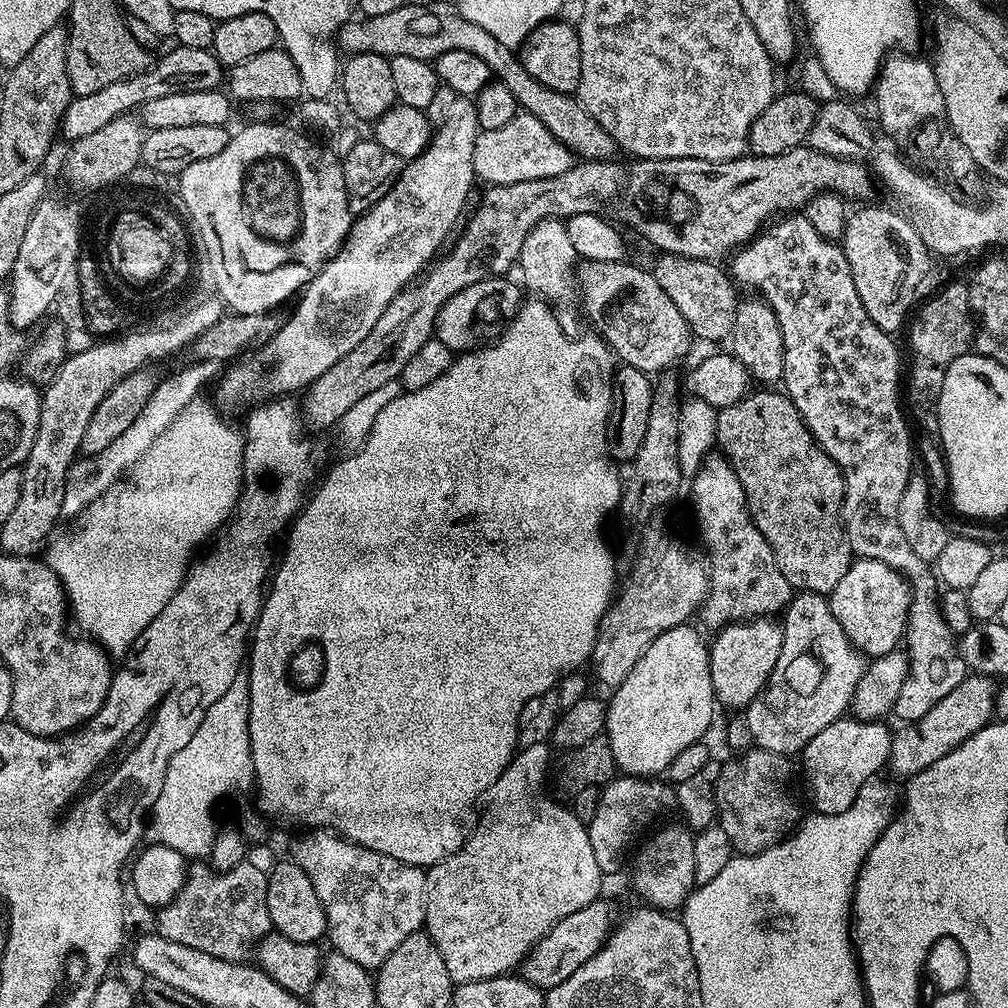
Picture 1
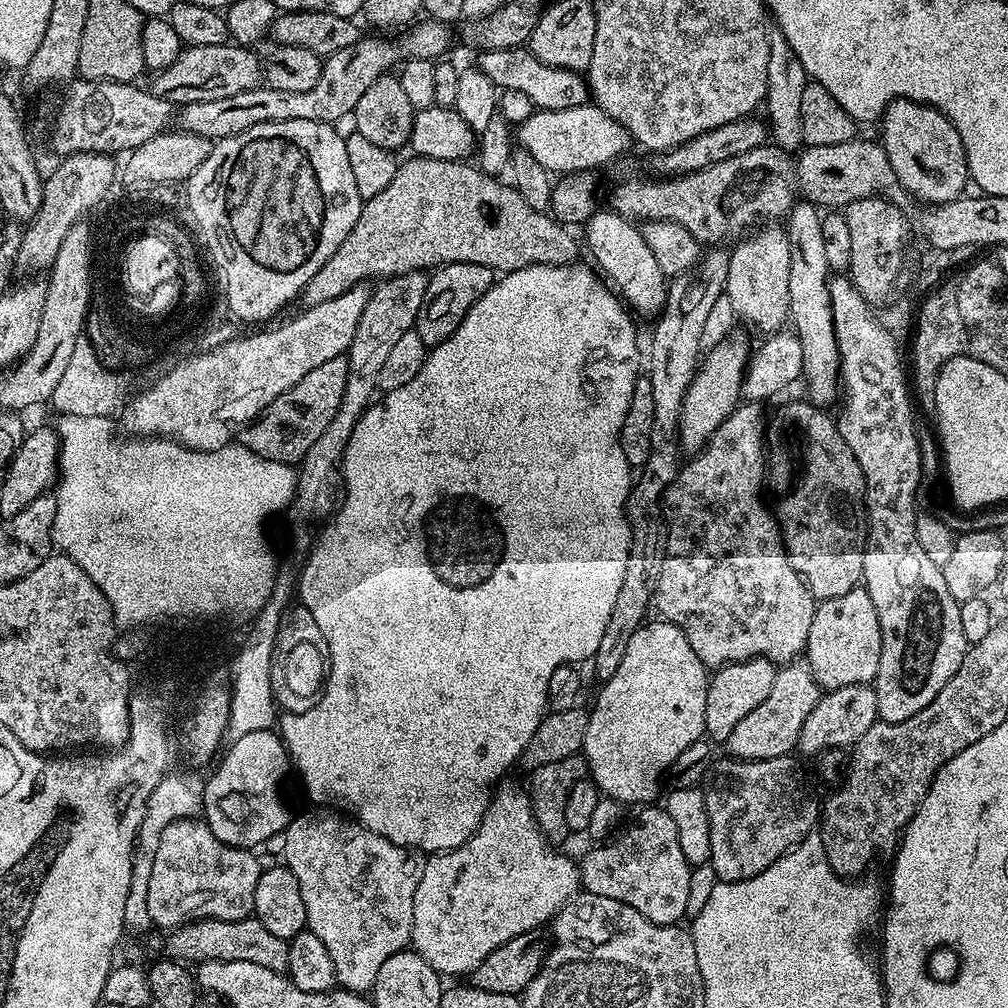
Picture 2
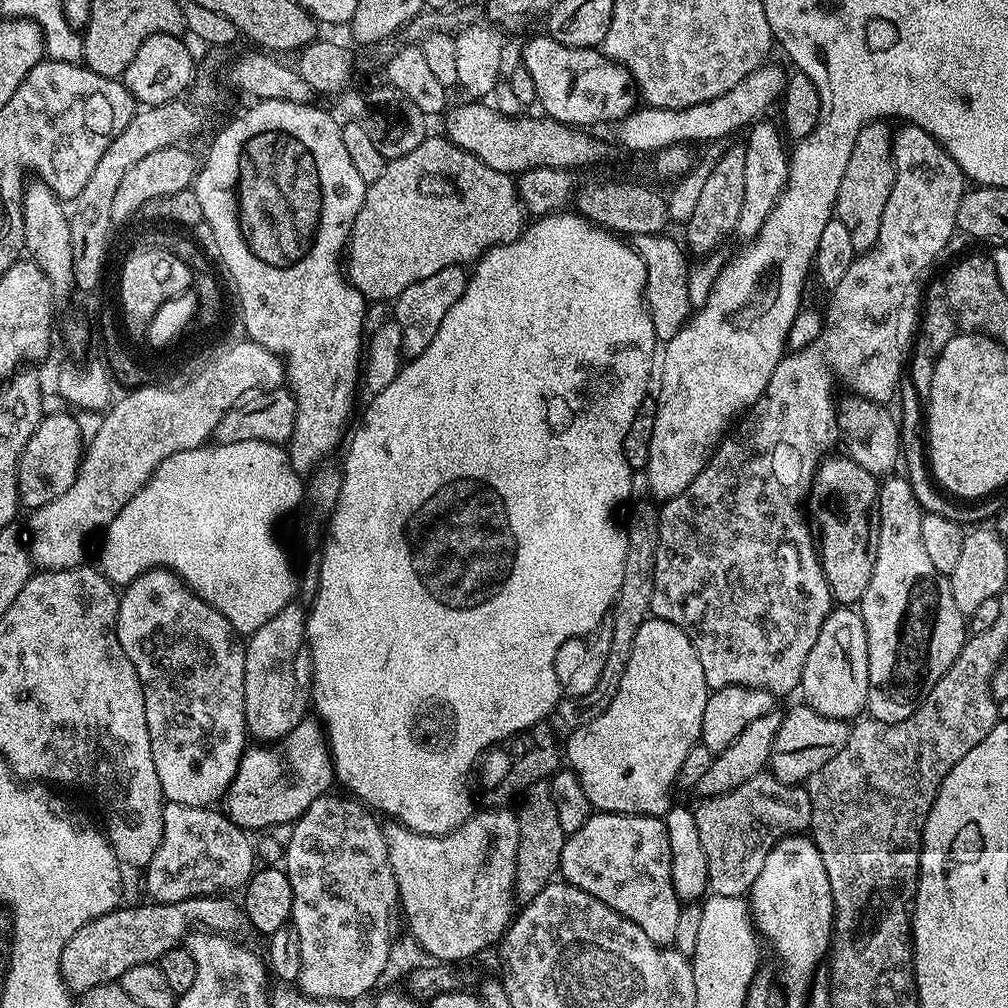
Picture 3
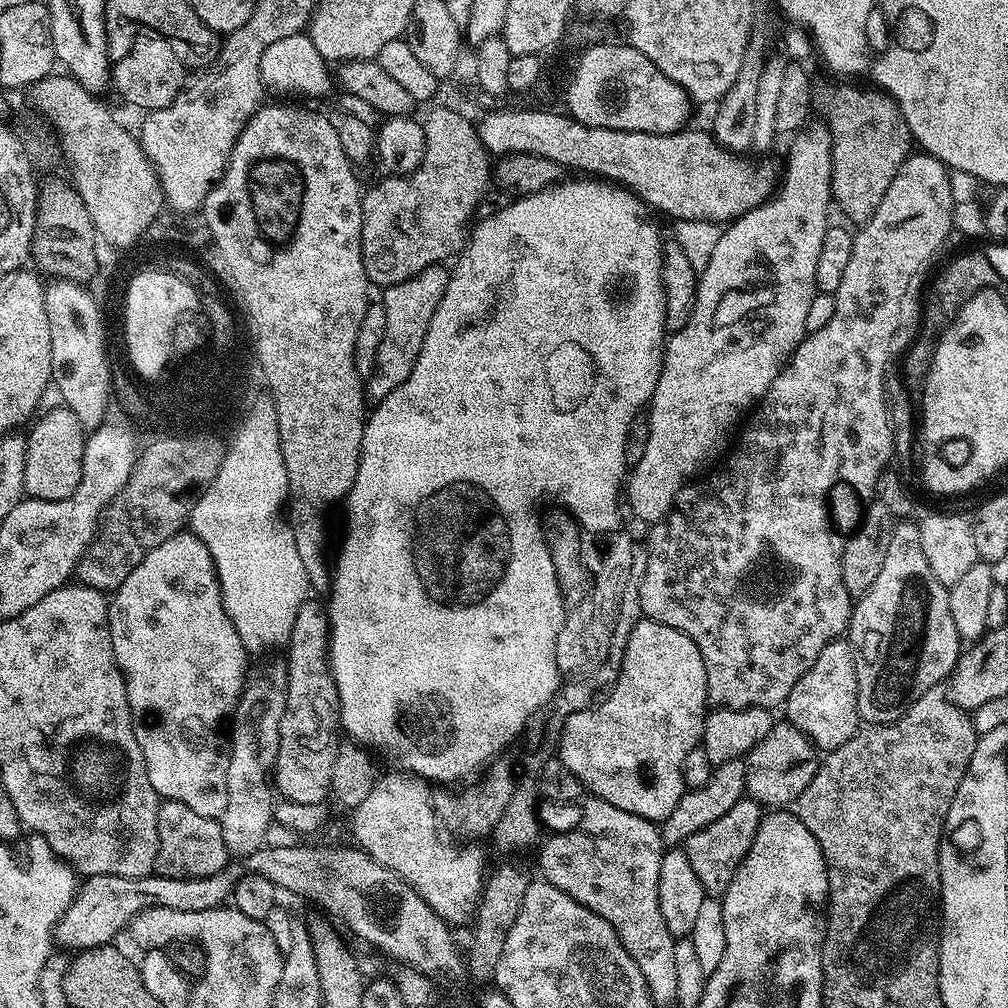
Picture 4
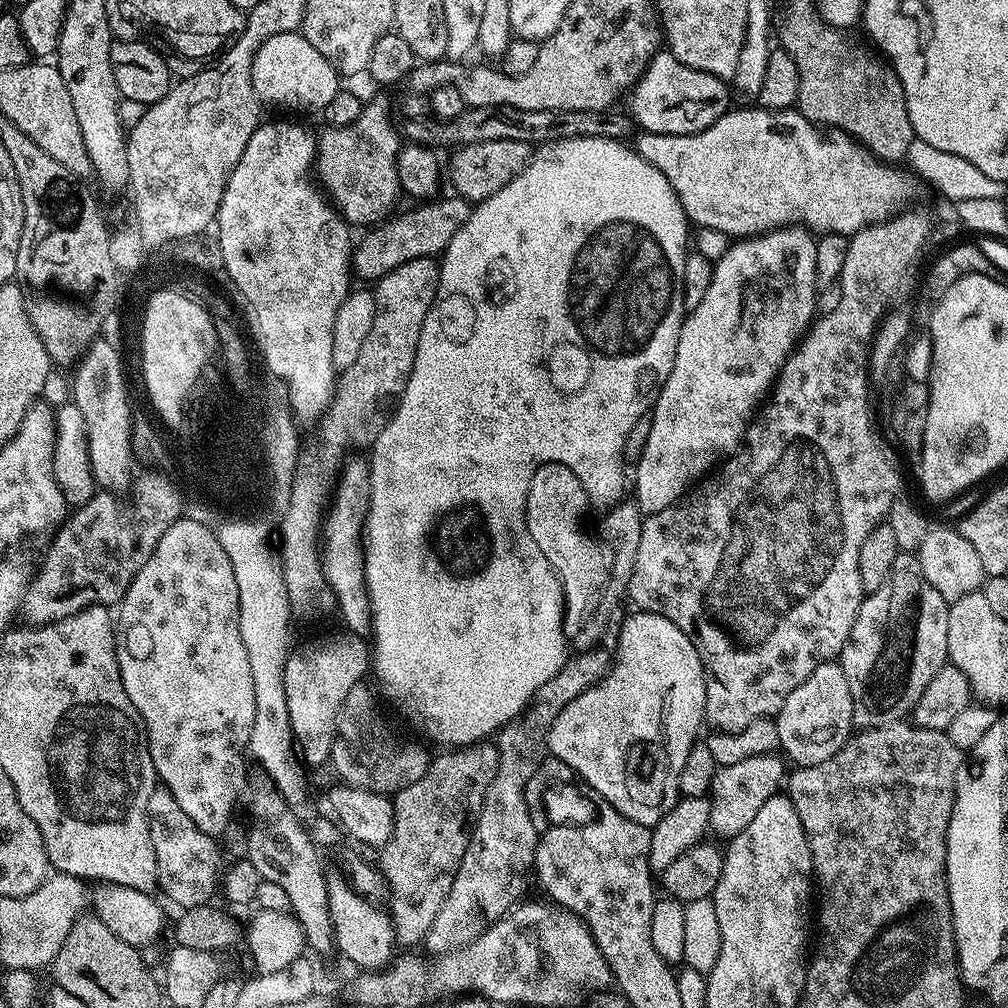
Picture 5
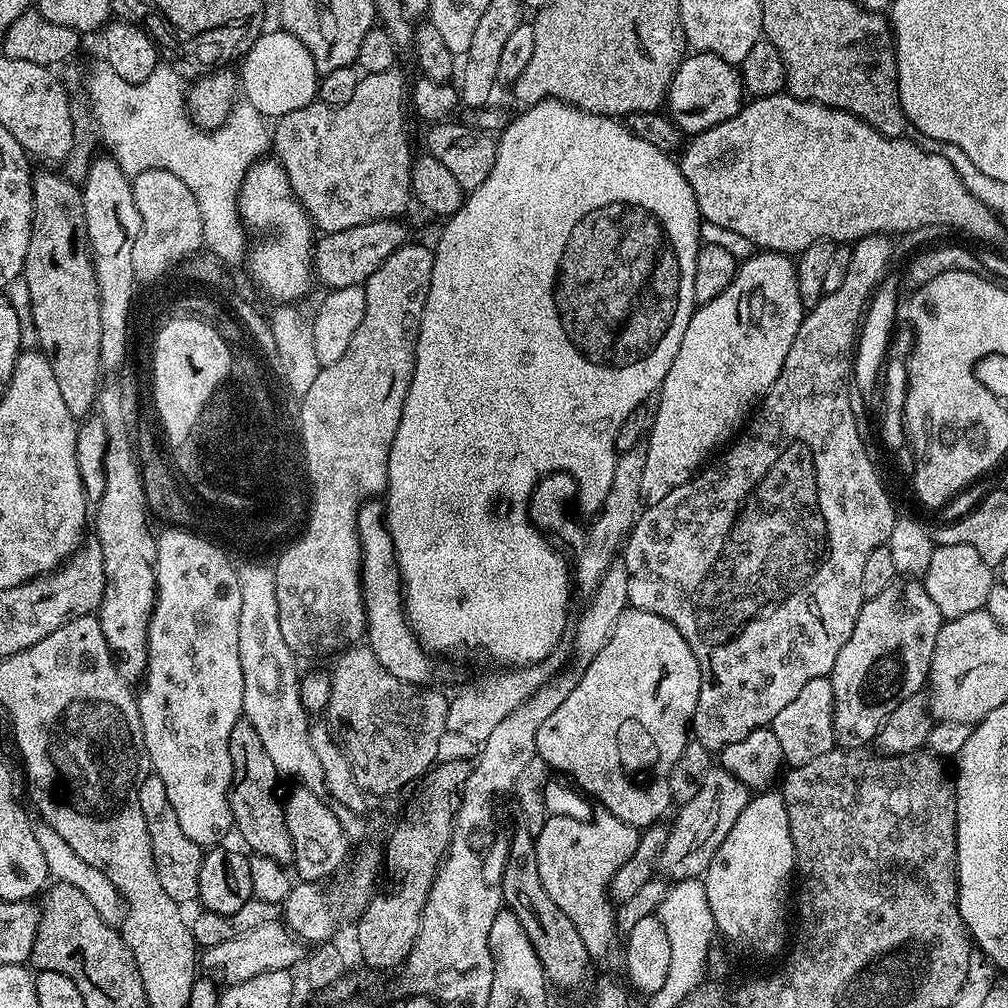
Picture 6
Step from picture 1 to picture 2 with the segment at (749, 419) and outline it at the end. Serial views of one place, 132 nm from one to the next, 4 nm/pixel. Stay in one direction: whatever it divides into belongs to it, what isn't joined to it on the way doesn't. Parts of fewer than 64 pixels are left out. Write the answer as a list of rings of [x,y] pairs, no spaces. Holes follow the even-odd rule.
[[[807,399],[792,400],[789,404],[784,404],[776,412],[776,417],[771,417],[766,428],[766,438],[770,447],[770,463],[766,468],[766,484],[772,488],[772,496],[776,499],[774,503],[774,515],[776,523],[780,525],[780,536],[784,539],[784,549],[790,558],[790,566],[806,582],[806,586],[812,591],[817,601],[829,600],[830,598],[842,598],[842,594],[850,594],[850,590],[861,587],[864,579],[864,545],[866,543],[866,513],[864,511],[864,475],[862,466],[858,466],[858,458],[854,458],[854,450],[846,446],[846,438],[836,428],[835,419],[825,411],[816,407]]]

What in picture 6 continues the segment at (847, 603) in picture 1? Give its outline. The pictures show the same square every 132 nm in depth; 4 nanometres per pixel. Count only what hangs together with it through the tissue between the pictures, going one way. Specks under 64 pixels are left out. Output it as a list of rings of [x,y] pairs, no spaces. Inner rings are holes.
[[[827,676],[814,678],[814,682],[806,682],[788,705],[778,713],[770,725],[774,738],[778,738],[778,746],[782,746],[785,765],[797,768],[806,766],[806,762],[814,762],[821,754],[826,754],[837,747],[834,734],[834,690],[831,679]]]

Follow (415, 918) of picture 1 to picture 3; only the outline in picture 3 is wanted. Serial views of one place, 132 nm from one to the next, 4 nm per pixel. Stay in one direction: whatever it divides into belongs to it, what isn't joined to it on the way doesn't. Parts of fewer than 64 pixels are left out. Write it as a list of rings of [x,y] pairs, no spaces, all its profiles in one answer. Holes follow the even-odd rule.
[[[327,794],[320,796],[304,813],[293,823],[293,837],[290,838],[282,867],[290,878],[290,886],[294,890],[294,906],[292,907],[291,923],[298,930],[298,943],[302,945],[302,968],[298,987],[305,996],[313,996],[319,1000],[347,1000],[355,1002],[359,996],[364,996],[380,980],[380,975],[388,968],[388,959],[392,956],[392,907],[397,907],[400,891],[390,866],[388,847],[384,837],[384,828],[381,821],[365,805],[355,798],[345,798],[343,795]]]

